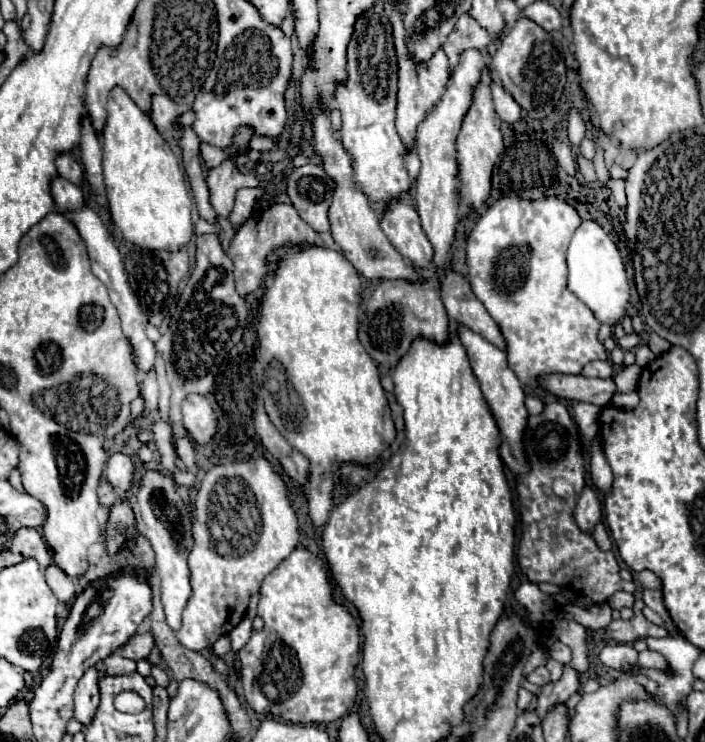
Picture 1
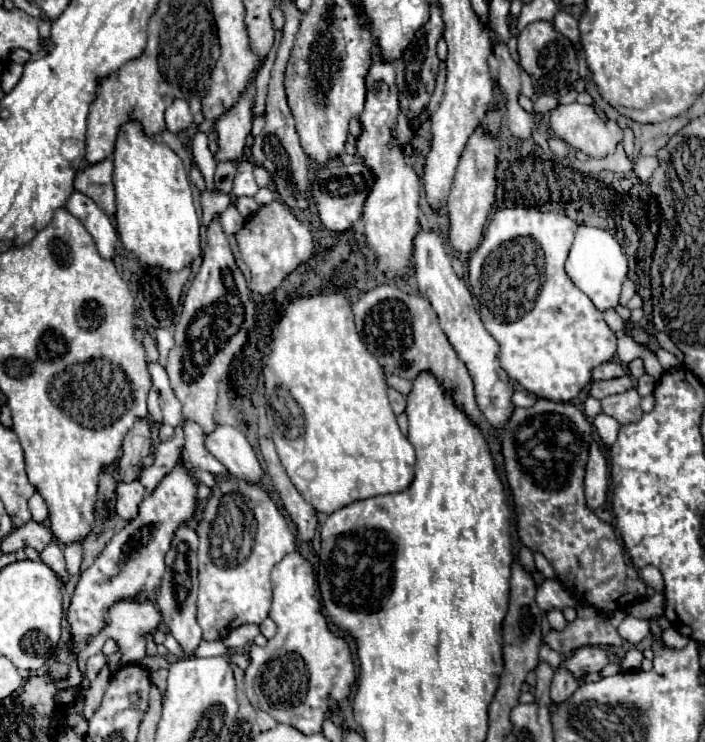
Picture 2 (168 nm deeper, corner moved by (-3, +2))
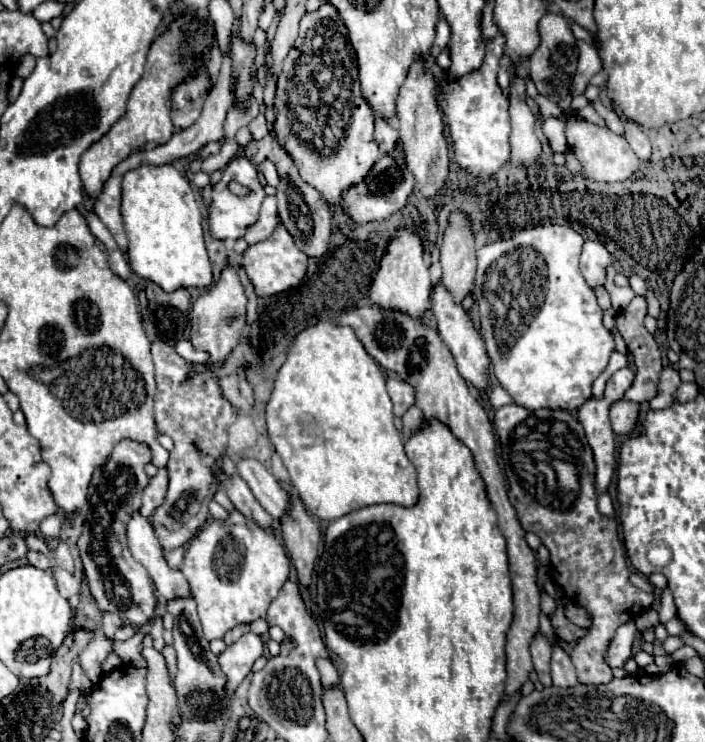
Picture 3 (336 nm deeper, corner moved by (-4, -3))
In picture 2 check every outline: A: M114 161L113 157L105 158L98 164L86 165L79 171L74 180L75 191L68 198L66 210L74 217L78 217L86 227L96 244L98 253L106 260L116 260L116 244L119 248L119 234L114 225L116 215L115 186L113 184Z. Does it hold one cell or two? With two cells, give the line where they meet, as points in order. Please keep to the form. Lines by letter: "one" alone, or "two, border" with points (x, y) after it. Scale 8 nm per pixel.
A: two, border (75, 191), (81, 191), (87, 195), (112, 219)

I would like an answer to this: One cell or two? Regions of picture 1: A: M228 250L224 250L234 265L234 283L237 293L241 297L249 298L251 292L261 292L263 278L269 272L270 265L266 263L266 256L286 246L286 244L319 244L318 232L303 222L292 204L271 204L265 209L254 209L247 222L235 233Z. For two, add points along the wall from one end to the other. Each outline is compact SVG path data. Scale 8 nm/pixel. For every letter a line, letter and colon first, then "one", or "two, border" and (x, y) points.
A: one

